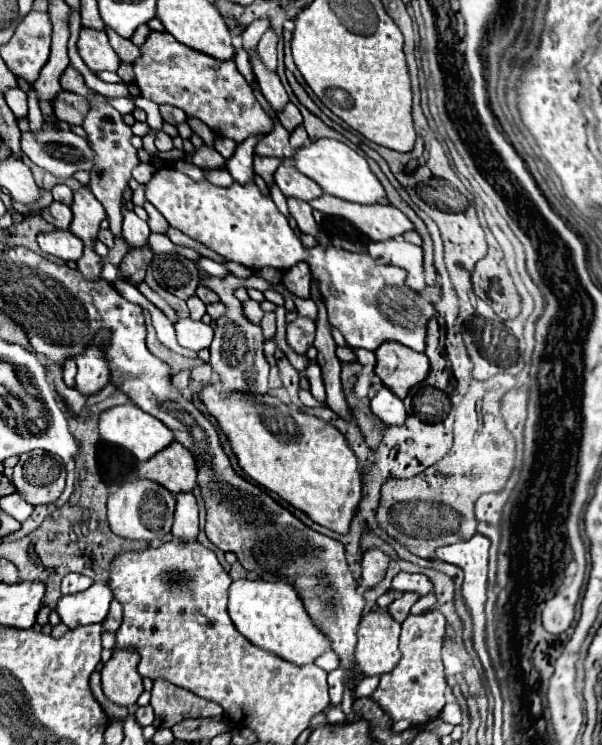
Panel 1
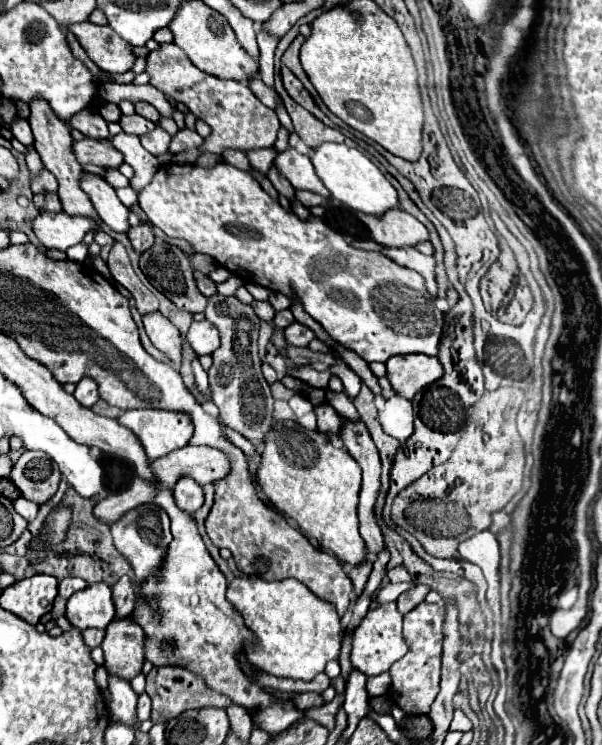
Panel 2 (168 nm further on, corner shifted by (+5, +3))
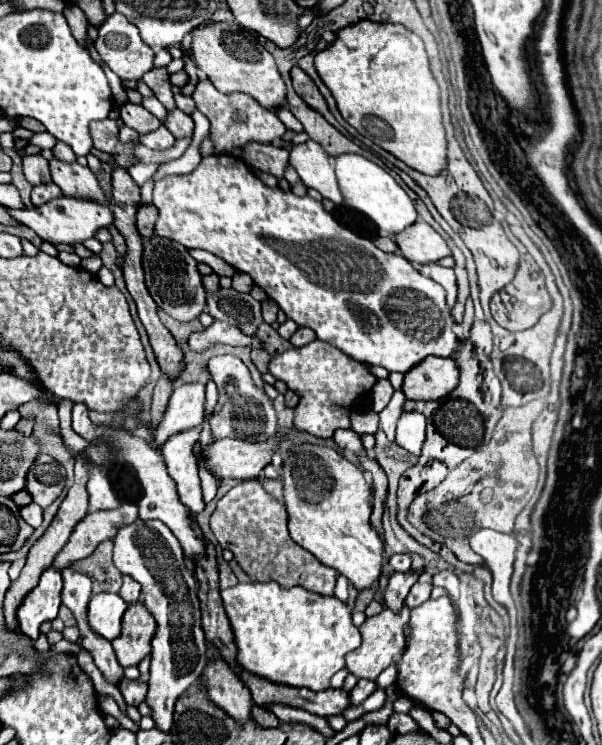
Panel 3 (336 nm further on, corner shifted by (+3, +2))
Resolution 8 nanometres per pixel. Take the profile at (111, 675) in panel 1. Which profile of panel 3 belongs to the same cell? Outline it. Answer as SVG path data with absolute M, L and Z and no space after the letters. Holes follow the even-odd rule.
M144 603L128 605L122 617L122 635L112 641L122 667L138 665L150 653L150 641L156 631L156 621Z

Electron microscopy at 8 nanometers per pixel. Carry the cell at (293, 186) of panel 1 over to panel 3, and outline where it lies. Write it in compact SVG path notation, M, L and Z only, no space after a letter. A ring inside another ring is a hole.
M306 141L302 145L296 145L290 149L290 165L298 171L300 179L322 193L322 197L330 199L332 203L340 205L344 201L344 195L340 193L336 173L332 169L332 157L316 143Z

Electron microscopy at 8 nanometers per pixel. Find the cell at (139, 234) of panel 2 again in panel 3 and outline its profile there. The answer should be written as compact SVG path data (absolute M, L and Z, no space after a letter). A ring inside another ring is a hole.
M148 203L148 205L142 205L138 209L138 217L136 217L136 227L138 227L138 233L144 237L144 239L150 239L154 235L154 223L156 223L156 217L158 217L158 209Z

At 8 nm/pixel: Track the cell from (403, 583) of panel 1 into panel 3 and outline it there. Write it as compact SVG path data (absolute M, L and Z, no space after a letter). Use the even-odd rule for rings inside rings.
M398 553L398 555L392 555L388 565L386 565L386 577L396 573L396 571L402 571L406 573L410 569L410 555L408 553Z

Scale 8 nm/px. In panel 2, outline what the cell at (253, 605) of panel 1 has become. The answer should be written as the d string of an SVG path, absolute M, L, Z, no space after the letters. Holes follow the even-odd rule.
M234 578L228 584L226 592L228 602L242 614L244 624L248 630L256 634L254 642L244 644L244 652L247 660L254 664L254 668L264 670L272 676L280 678L300 678L300 680L312 680L318 672L324 670L328 660L338 658L340 654L340 644L342 644L342 630L340 630L340 618L336 614L336 608L324 600L318 600L302 582L294 578L284 578L284 580L262 580L262 578Z

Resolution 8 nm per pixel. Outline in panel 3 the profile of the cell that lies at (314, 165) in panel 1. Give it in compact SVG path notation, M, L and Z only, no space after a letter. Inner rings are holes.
M340 155L334 159L336 177L340 183L340 189L344 193L346 205L364 213L376 223L380 235L390 236L404 231L412 223L416 223L418 213L414 209L412 199L406 195L406 191L394 181L392 175L388 175L382 167L368 161L362 155Z

